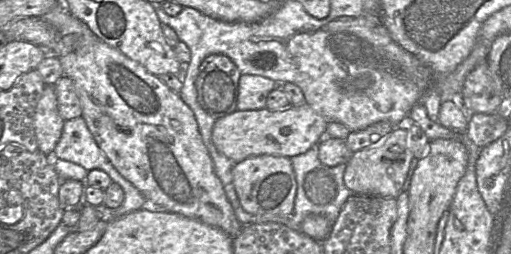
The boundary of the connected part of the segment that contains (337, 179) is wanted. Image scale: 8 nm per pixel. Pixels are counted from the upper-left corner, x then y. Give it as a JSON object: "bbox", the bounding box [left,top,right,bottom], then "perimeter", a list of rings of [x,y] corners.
{"bbox":[290,146,352,228],"perimeter":[[[313,146],[307,152],[303,154],[299,154],[297,156],[290,158],[296,183],[297,183],[297,191],[296,197],[294,202],[293,214],[294,219],[299,221],[299,228],[300,228],[300,221],[306,217],[308,214],[319,214],[327,217],[330,220],[336,220],[342,206],[346,202],[346,200],[350,197],[352,192],[345,186],[344,184],[344,172],[346,170],[346,163],[339,164],[334,167],[328,167],[324,165],[318,157],[318,147]]]}

